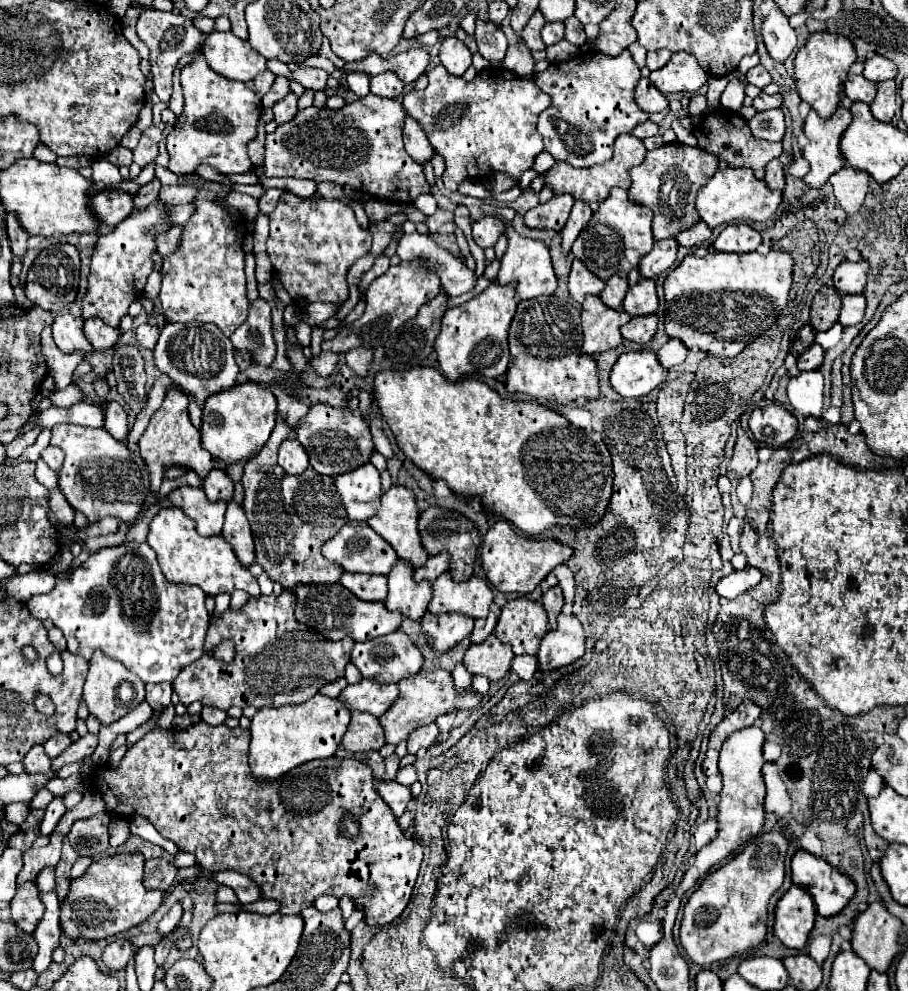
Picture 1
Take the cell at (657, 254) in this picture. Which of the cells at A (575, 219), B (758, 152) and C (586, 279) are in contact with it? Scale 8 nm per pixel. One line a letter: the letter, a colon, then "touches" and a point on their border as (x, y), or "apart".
A: apart
B: apart
C: apart

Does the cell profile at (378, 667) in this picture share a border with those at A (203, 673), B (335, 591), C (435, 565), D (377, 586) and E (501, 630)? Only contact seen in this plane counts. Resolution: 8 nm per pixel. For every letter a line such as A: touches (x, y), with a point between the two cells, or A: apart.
A: touches (351, 651)
B: touches (376, 636)
C: apart
D: apart
E: apart

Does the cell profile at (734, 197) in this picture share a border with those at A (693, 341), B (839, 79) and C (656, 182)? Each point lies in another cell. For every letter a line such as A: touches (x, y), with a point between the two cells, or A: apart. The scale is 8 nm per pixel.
A: touches (737, 223)
B: apart
C: touches (696, 196)

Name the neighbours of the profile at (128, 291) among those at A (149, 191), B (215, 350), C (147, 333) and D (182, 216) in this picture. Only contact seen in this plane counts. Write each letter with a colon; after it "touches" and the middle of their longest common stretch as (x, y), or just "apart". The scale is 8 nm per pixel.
A: touches (145, 208)
B: apart
C: apart
D: touches (166, 216)

